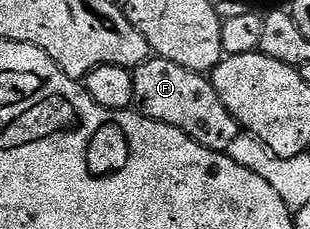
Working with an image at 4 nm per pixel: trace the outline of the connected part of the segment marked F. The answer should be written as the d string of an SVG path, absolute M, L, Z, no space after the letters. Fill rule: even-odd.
M149 58L135 69L132 81L135 103L143 115L160 124L174 126L204 148L227 153L228 147L242 136L240 125L232 117L230 110L222 106L222 98L218 98L207 75L191 72L169 60Z

